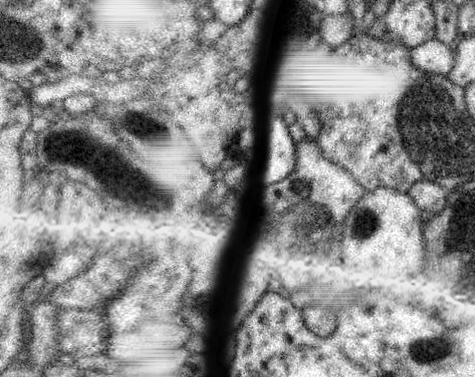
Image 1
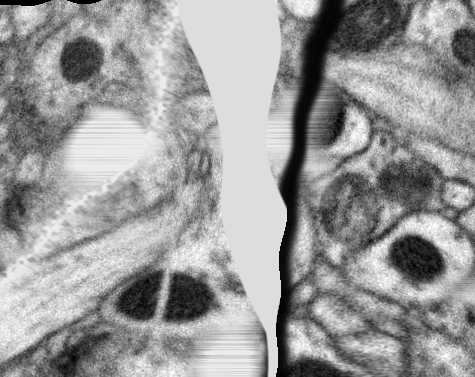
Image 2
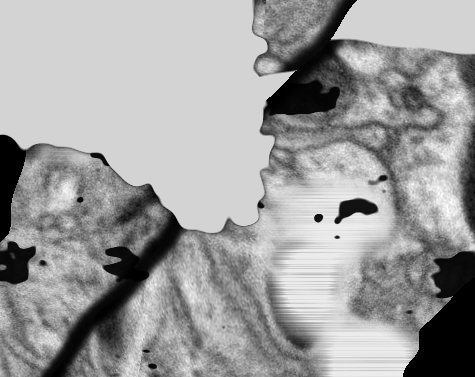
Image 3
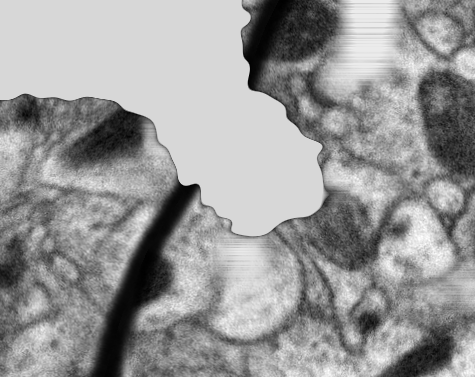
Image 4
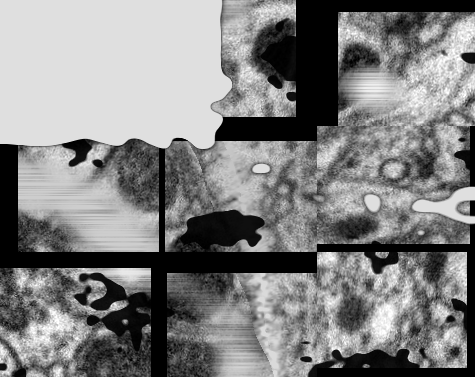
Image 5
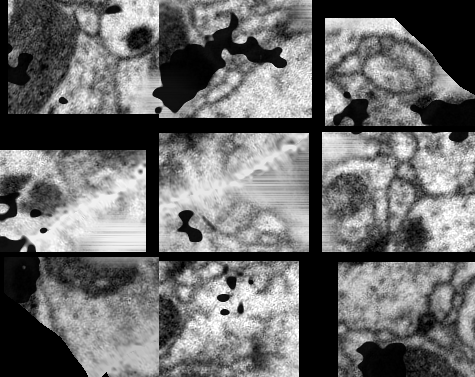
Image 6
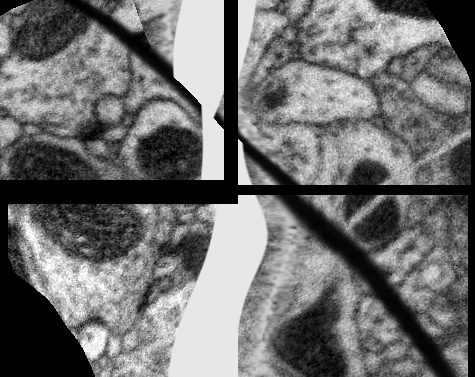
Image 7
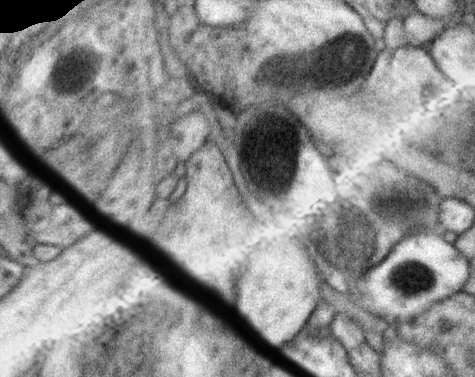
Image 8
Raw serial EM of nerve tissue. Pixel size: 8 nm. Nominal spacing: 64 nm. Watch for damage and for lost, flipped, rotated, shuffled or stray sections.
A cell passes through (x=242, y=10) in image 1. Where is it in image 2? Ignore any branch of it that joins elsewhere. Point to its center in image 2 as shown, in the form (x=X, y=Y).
(x=309, y=1)

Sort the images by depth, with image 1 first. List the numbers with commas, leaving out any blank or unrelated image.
1, 6, 7, 4, 3, 5, 8, 2

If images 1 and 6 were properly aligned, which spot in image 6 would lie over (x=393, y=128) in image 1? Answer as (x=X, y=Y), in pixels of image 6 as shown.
(x=62, y=91)

